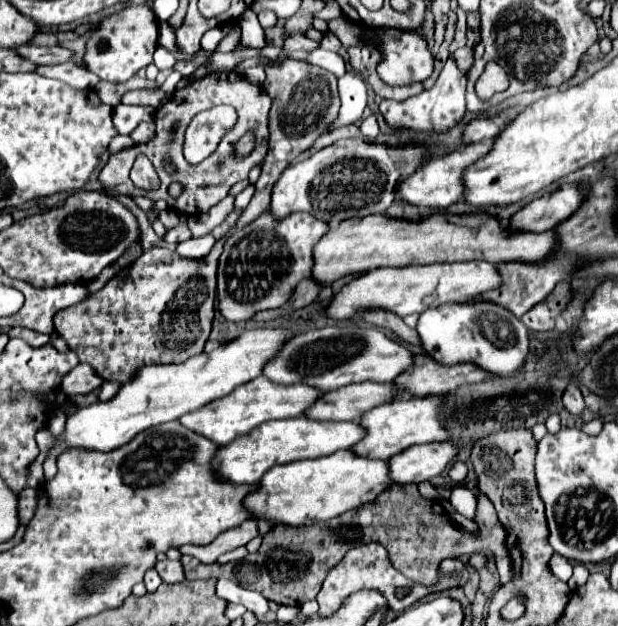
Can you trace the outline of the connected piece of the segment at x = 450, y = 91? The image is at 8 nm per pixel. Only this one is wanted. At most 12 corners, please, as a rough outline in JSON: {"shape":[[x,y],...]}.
{"shape":[[449,58],[435,86],[381,114],[397,130],[447,132],[465,114],[466,73]]}

